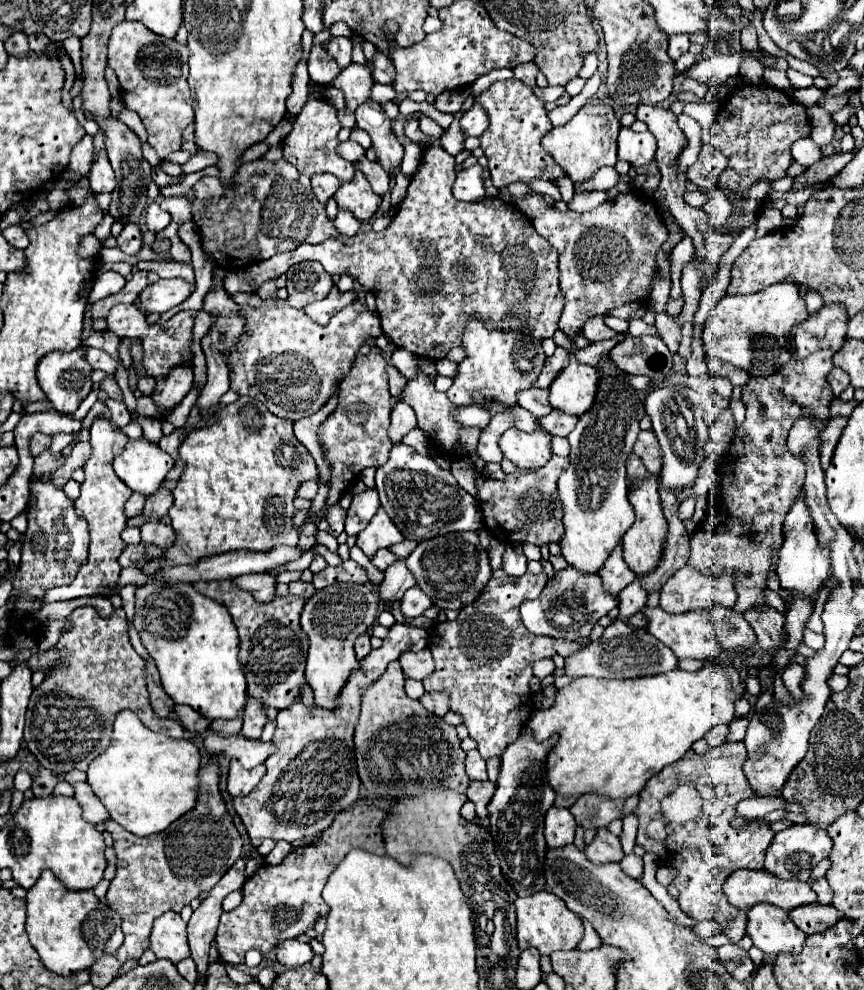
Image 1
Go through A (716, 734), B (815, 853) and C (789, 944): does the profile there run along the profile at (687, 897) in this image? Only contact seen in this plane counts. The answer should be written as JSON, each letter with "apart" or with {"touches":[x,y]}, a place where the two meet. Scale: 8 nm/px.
{"A":{"touches":[719,745]},"B":{"touches":[767,849]},"C":{"touches":[747,923]}}

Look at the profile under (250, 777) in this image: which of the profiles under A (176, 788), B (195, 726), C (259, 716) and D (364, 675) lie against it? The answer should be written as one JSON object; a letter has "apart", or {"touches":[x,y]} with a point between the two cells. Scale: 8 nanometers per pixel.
{"A":"apart","B":"apart","C":"apart","D":{"touches":[255,785]}}

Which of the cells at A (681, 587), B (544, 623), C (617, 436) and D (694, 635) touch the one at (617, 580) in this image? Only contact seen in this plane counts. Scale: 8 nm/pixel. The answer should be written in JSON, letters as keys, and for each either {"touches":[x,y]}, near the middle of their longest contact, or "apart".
{"A":"apart","B":{"touches":[603,587]},"C":{"touches":[608,556]},"D":"apart"}

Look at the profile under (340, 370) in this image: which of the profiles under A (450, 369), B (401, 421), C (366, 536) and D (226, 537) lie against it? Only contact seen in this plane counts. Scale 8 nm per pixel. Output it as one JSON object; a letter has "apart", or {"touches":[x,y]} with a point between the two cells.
{"A":"apart","B":"apart","C":"apart","D":{"touches":[267,408]}}

